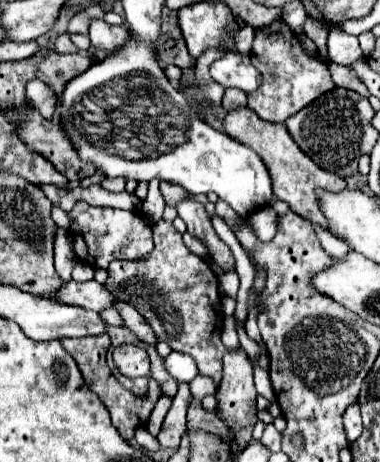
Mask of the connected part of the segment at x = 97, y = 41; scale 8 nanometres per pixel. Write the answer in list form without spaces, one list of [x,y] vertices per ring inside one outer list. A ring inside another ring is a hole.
[[[98,19],[90,23],[90,39],[92,39],[92,45],[102,49],[104,57],[108,57],[114,53],[114,49],[122,47],[130,39],[130,31],[126,29],[126,25],[112,27],[102,19]]]

